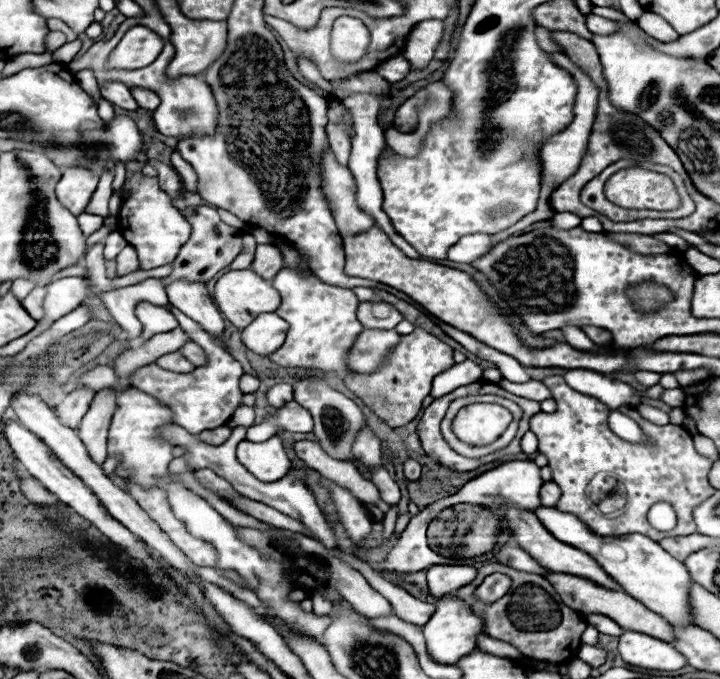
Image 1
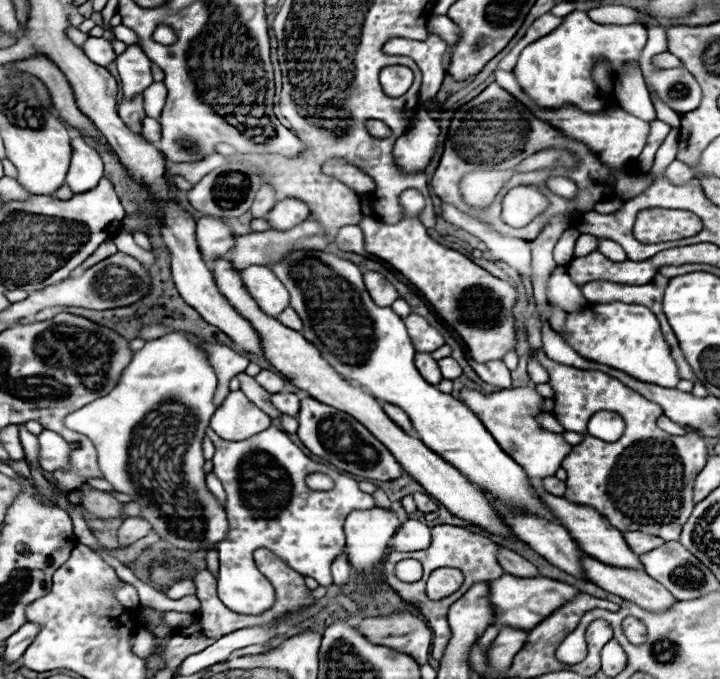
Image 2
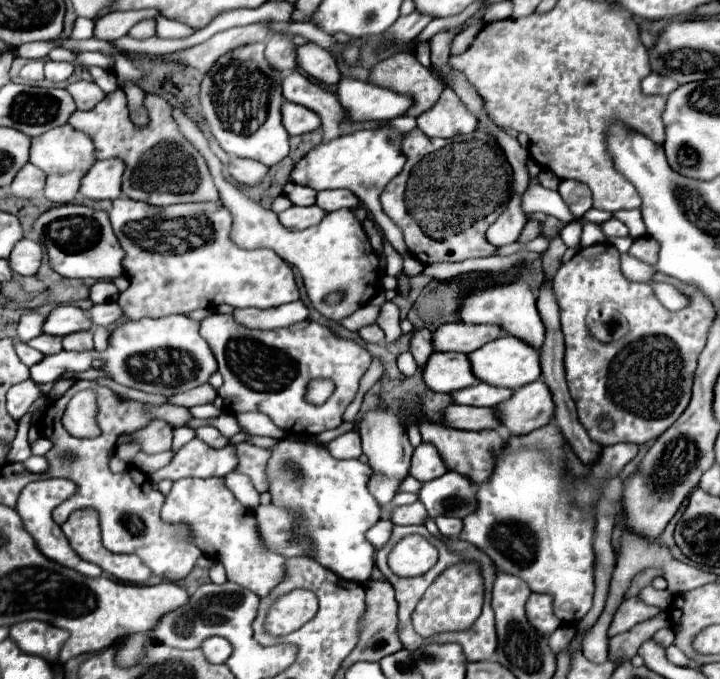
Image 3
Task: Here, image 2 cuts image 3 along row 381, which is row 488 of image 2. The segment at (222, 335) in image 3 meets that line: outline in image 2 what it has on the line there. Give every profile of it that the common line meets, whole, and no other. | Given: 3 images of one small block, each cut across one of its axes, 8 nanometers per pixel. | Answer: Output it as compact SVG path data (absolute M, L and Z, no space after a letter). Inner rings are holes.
M276 426L240 442L222 440L208 428L206 436L216 448L212 458L214 474L226 490L226 514L230 522L228 540L218 544L218 594L222 602L240 614L260 614L274 603L274 588L252 560L256 548L274 550L280 558L288 558L288 564L300 570L300 574L312 576L320 586L330 586L330 564L344 550L344 520L352 510L374 508L374 498L362 492L356 480L308 458L288 434ZM314 472L330 476L334 480L334 490L310 490L306 486L306 476Z

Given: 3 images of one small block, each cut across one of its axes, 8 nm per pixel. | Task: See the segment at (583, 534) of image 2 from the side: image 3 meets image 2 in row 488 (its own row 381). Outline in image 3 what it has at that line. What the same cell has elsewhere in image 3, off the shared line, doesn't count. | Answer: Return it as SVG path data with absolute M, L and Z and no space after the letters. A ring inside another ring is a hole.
M542 380L518 388L510 400L498 404L498 416L512 436L522 436L546 426L554 418L550 388Z

